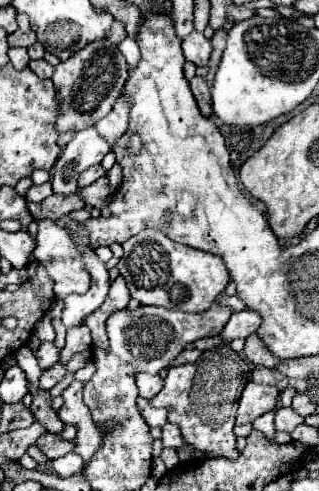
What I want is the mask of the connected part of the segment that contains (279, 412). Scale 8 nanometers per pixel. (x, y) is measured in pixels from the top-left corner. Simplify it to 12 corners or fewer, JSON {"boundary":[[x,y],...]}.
{"boundary":[[291,408],[275,410],[275,428],[291,432],[303,422]]}

